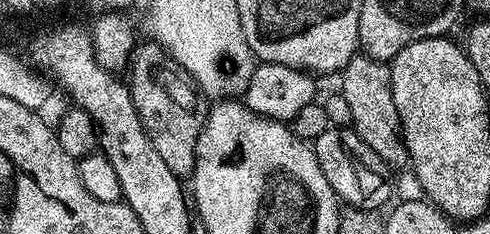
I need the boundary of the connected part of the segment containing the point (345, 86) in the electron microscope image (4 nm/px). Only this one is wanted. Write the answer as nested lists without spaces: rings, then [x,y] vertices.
[[[357,53],[352,56],[344,70],[339,72],[338,79],[340,79],[338,93],[342,97],[346,97],[346,101],[350,104],[351,130],[356,131],[358,137],[362,137],[362,141],[366,141],[366,145],[370,145],[370,149],[374,149],[374,153],[378,153],[378,157],[382,157],[382,161],[386,161],[389,169],[407,168],[409,166],[408,150],[404,144],[404,134],[400,132],[400,118],[392,96],[391,66],[379,59],[372,59],[369,55]]]

